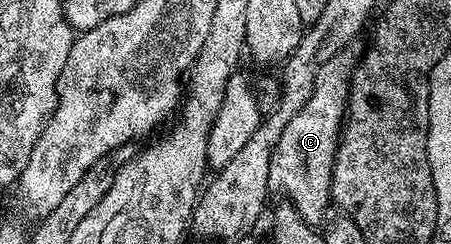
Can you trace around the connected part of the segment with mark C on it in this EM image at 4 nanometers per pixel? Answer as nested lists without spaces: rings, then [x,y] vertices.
[[[349,46],[334,54],[317,72],[314,90],[302,110],[294,115],[282,131],[270,158],[269,186],[273,193],[281,192],[283,199],[302,214],[306,223],[316,226],[325,219],[332,199],[332,170],[340,129],[348,111],[348,85],[352,71],[362,55],[361,49]]]

